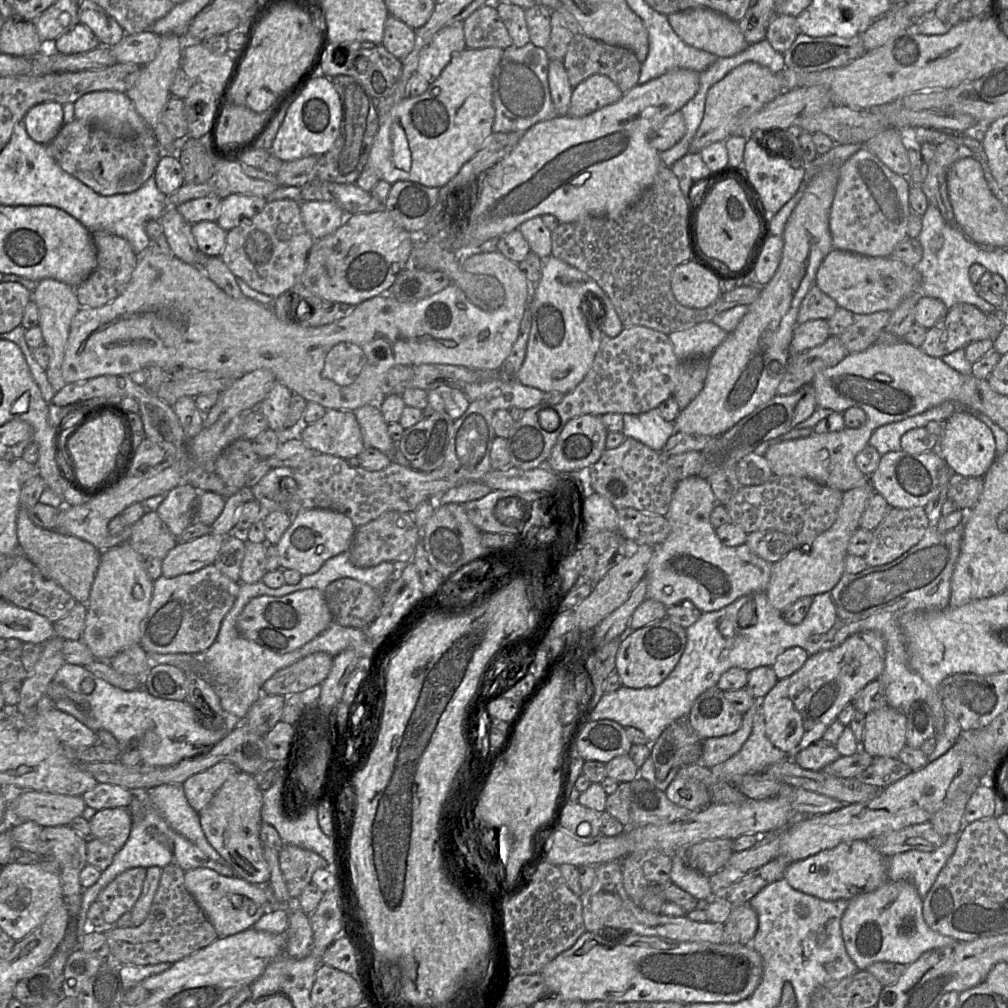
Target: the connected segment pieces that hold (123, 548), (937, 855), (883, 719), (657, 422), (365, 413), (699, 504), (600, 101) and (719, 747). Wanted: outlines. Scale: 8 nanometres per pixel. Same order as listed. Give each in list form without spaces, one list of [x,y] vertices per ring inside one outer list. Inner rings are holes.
[[[128,543],[115,545],[103,552],[91,587],[82,641],[89,647],[96,660],[110,662],[120,651],[141,642],[142,623],[149,611],[154,581],[150,578],[145,559]]]
[[[960,832],[945,837],[943,844],[930,852],[910,850],[886,857],[887,879],[908,880],[922,899],[955,851]]]
[[[889,705],[865,714],[860,748],[871,757],[897,758],[906,745],[905,714]]]
[[[655,408],[637,415],[623,414],[622,433],[660,452],[675,433],[675,425],[663,419],[658,408]]]
[[[365,405],[352,412],[361,428],[364,446],[378,449],[392,461],[396,443],[388,434],[388,424],[383,419],[379,405]]]
[[[690,476],[676,484],[665,515],[671,527],[670,534],[662,543],[654,546],[654,552],[647,567],[646,598],[659,601],[666,607],[689,601],[702,613],[705,613],[720,610],[741,596],[766,591],[773,563],[756,555],[745,543],[735,547],[727,547],[721,543],[716,530],[710,523],[710,514],[716,504],[708,480],[699,476]]]
[[[594,74],[572,89],[568,115],[587,116],[621,99],[623,92],[606,75]]]
[[[756,699],[755,703],[742,714],[742,722],[736,732],[726,736],[705,739],[699,763],[711,768],[735,755],[751,733],[758,705],[759,700]]]

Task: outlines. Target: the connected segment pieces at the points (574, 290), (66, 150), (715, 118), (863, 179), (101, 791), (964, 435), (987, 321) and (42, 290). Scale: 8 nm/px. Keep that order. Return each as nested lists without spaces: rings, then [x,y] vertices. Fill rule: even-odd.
[[[552,255],[543,261],[540,280],[532,284],[530,311],[531,329],[526,353],[515,379],[524,386],[534,387],[544,393],[567,394],[573,391],[590,370],[603,336],[614,338],[624,328],[610,298],[598,283],[586,273]]]
[[[76,118],[61,127],[47,149],[65,172],[102,196],[131,193],[139,189],[154,175],[164,154],[153,131],[133,138],[119,138]]]
[[[746,62],[714,84],[707,93],[704,116],[688,153],[699,153],[705,146],[740,133],[740,126],[754,113],[784,91],[777,73],[756,63]]]
[[[861,147],[839,166],[839,180],[832,201],[829,229],[834,249],[853,251],[872,257],[890,257],[895,246],[908,237],[910,182],[891,171],[878,157]]]
[[[97,783],[93,789],[82,795],[86,806],[97,811],[106,808],[128,808],[133,797],[133,792],[127,788],[107,783]]]
[[[959,408],[945,421],[937,451],[955,474],[983,477],[996,458],[996,442],[990,428],[974,412]]]
[[[957,303],[947,310],[945,317],[927,330],[920,348],[929,356],[943,357],[968,344],[984,339],[994,340],[1002,331],[1005,322],[996,314],[985,313],[968,303]]]
[[[51,278],[38,281],[31,299],[36,303],[38,308],[38,326],[42,331],[44,344],[50,349],[50,360],[46,369],[47,378],[54,391],[58,392],[65,385],[61,374],[65,346],[71,321],[80,309],[80,304],[75,293],[75,288]]]

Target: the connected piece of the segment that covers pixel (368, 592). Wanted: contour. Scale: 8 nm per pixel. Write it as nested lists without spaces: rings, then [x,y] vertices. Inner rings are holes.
[[[341,578],[323,591],[333,622],[364,629],[378,616],[382,593],[352,578]]]

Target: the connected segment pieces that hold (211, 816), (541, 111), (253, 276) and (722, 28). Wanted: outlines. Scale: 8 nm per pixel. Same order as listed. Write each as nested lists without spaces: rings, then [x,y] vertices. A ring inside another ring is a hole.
[[[237,771],[198,813],[201,828],[209,844],[240,878],[256,885],[266,885],[270,878],[260,839],[262,793],[253,775]]]
[[[528,42],[523,47],[514,45],[503,50],[502,58],[494,70],[492,79],[495,119],[493,132],[526,132],[538,122],[556,115],[548,84],[549,59],[544,48]],[[529,54],[539,56],[537,63],[529,60]]]
[[[291,199],[274,200],[267,202],[260,213],[243,220],[227,233],[220,259],[250,288],[276,299],[301,284],[313,242],[303,224],[300,204]]]
[[[693,8],[667,15],[668,22],[679,38],[689,46],[718,57],[731,57],[744,51],[750,44],[739,29],[738,22],[708,8]]]

